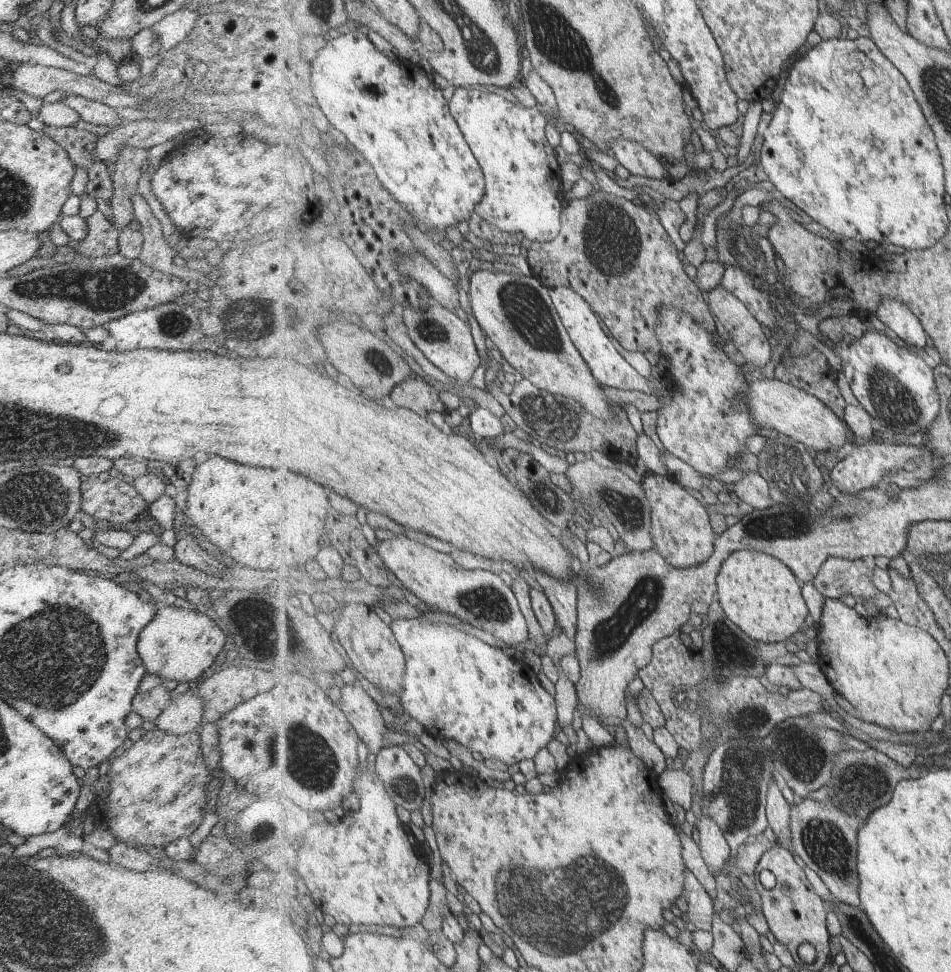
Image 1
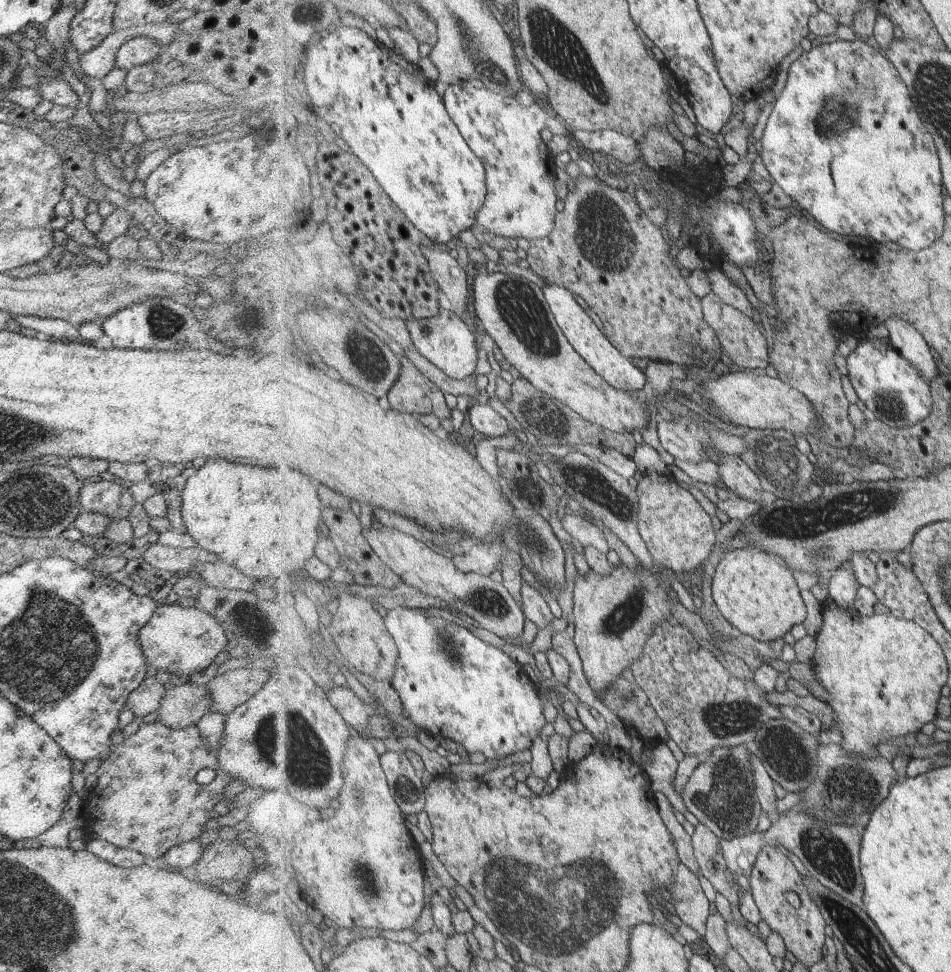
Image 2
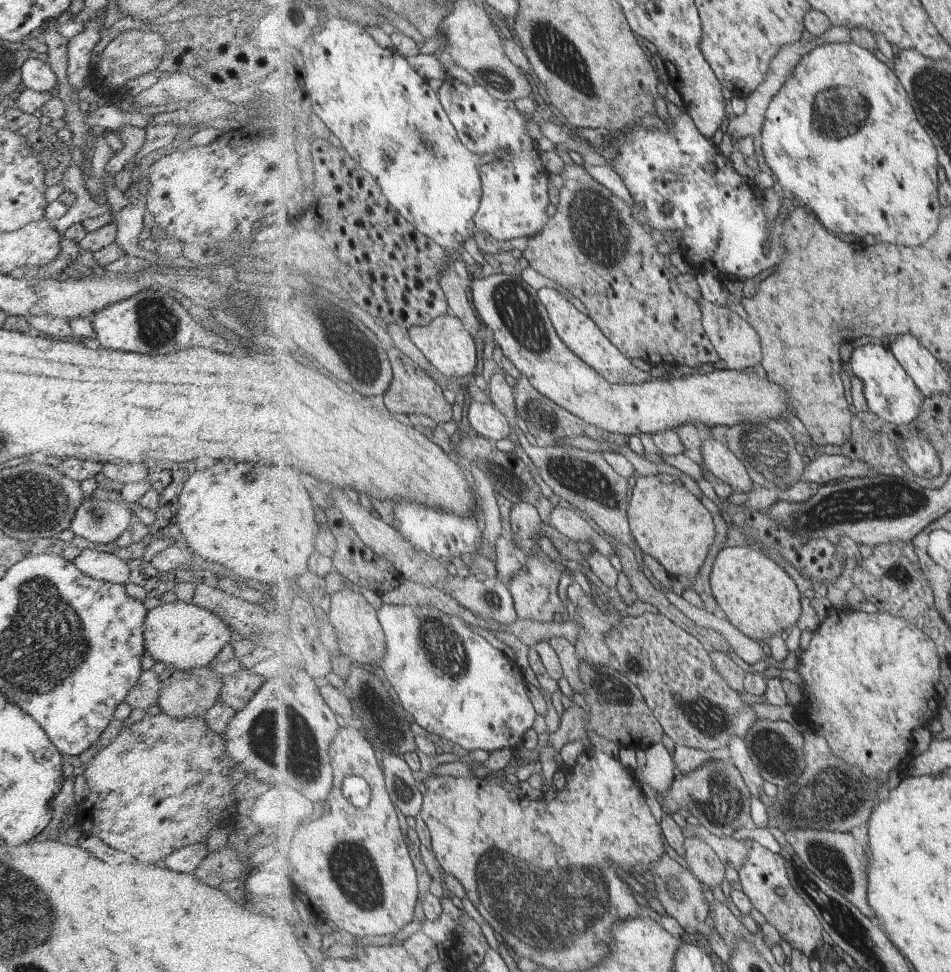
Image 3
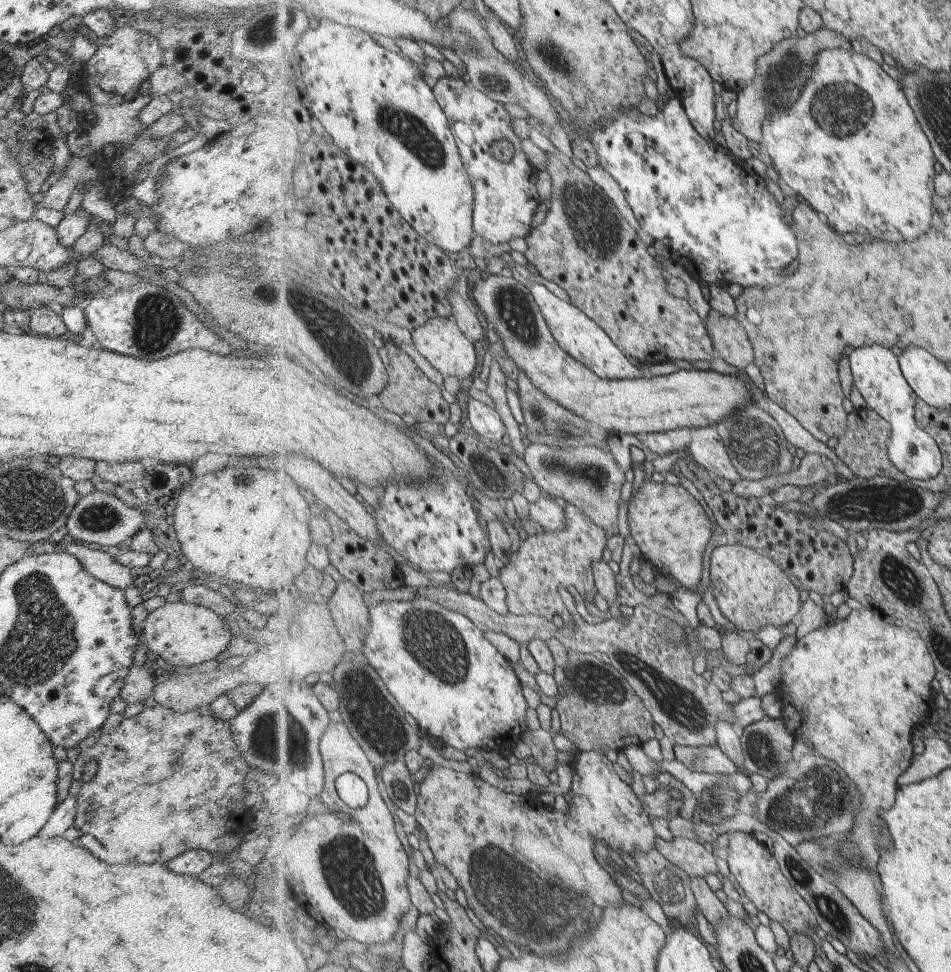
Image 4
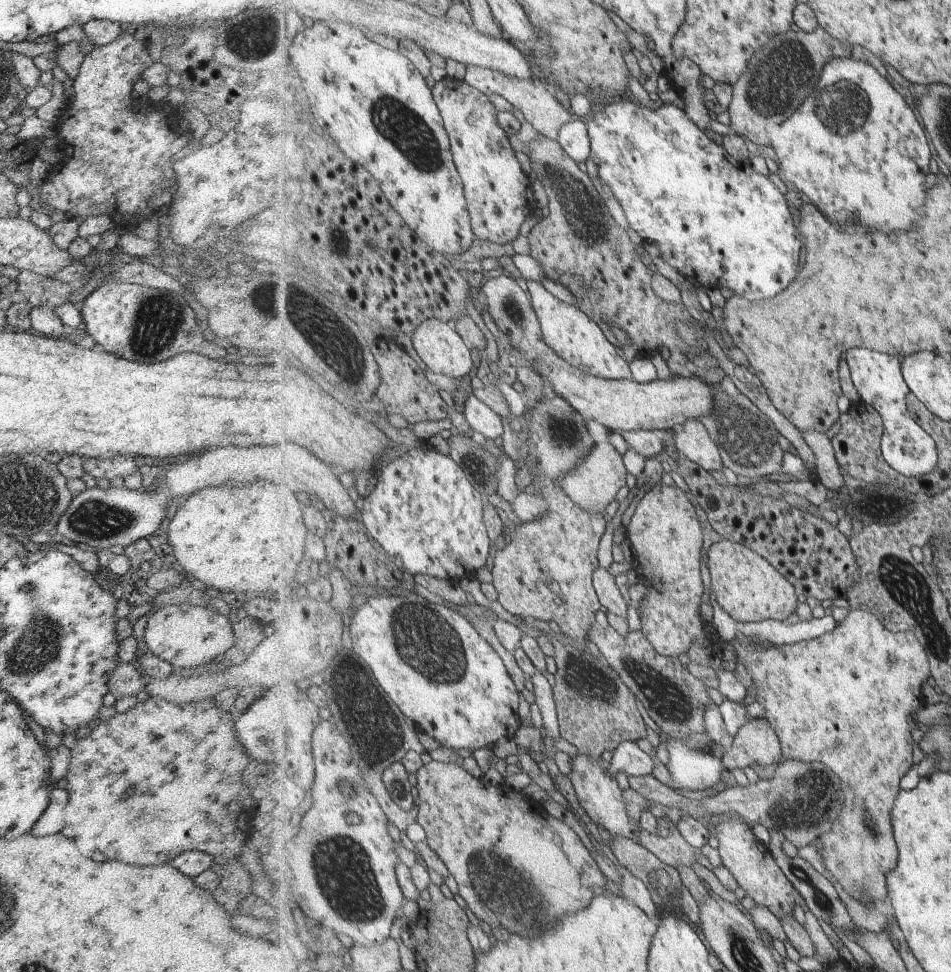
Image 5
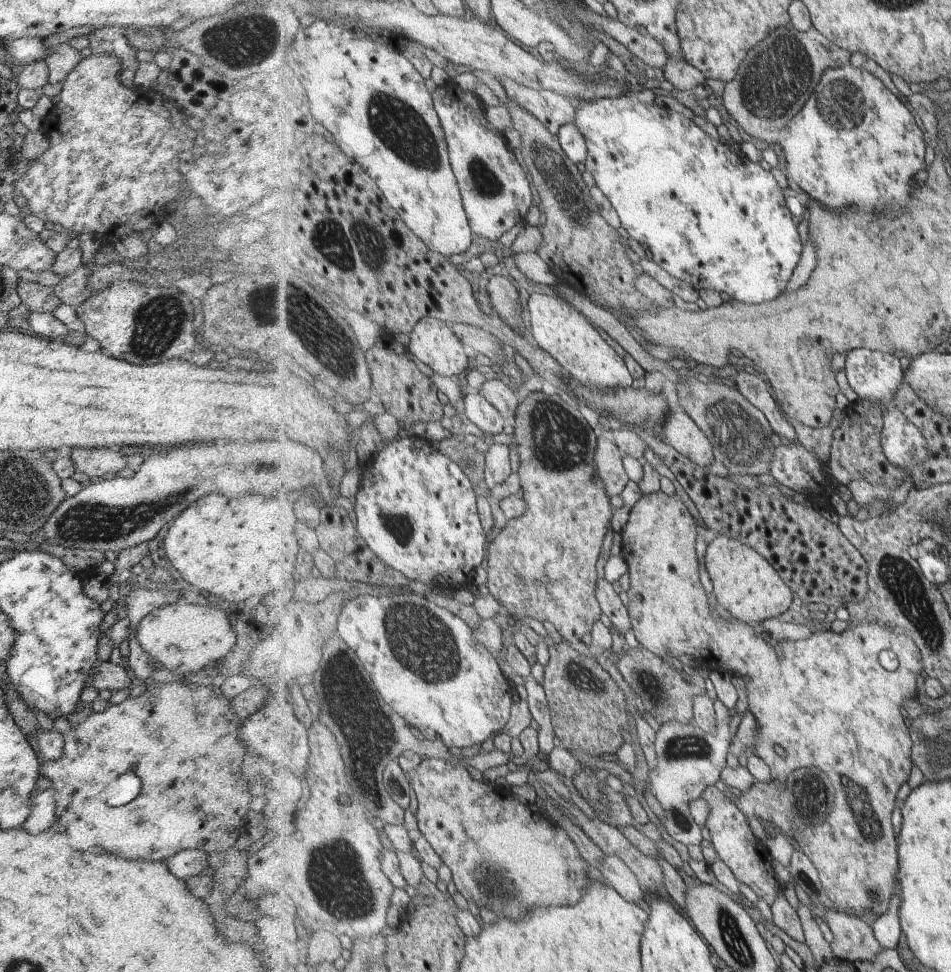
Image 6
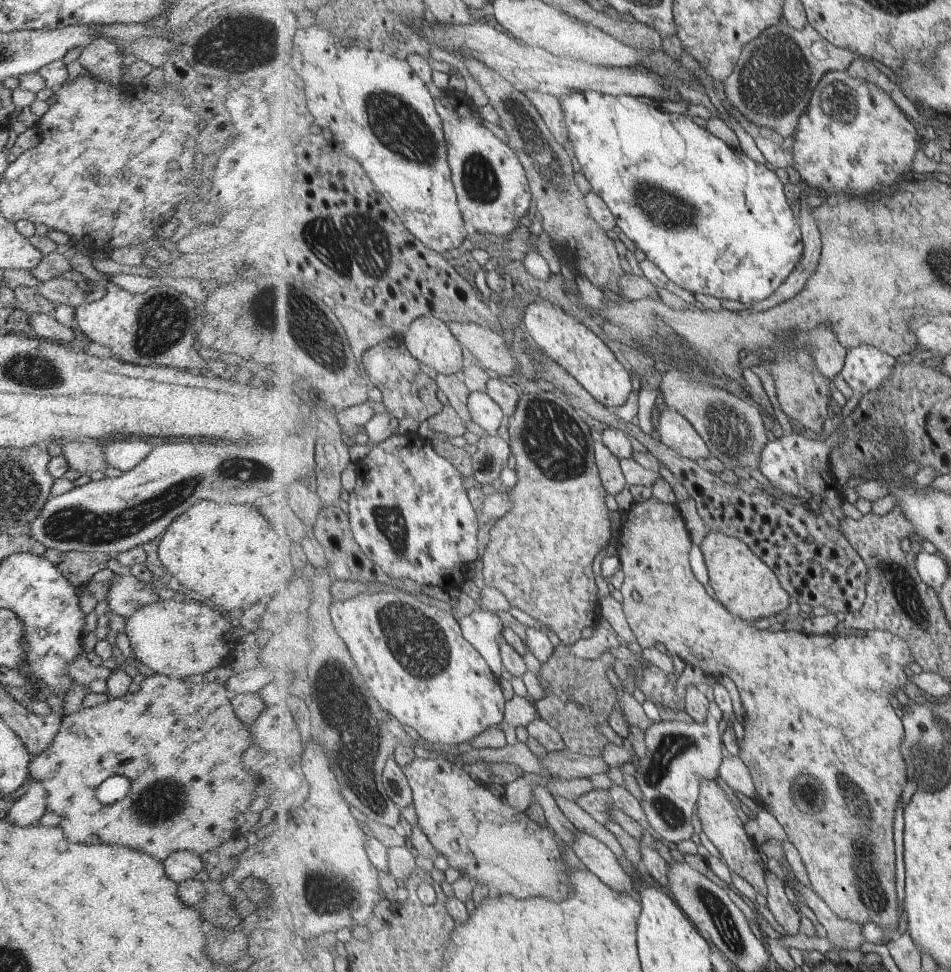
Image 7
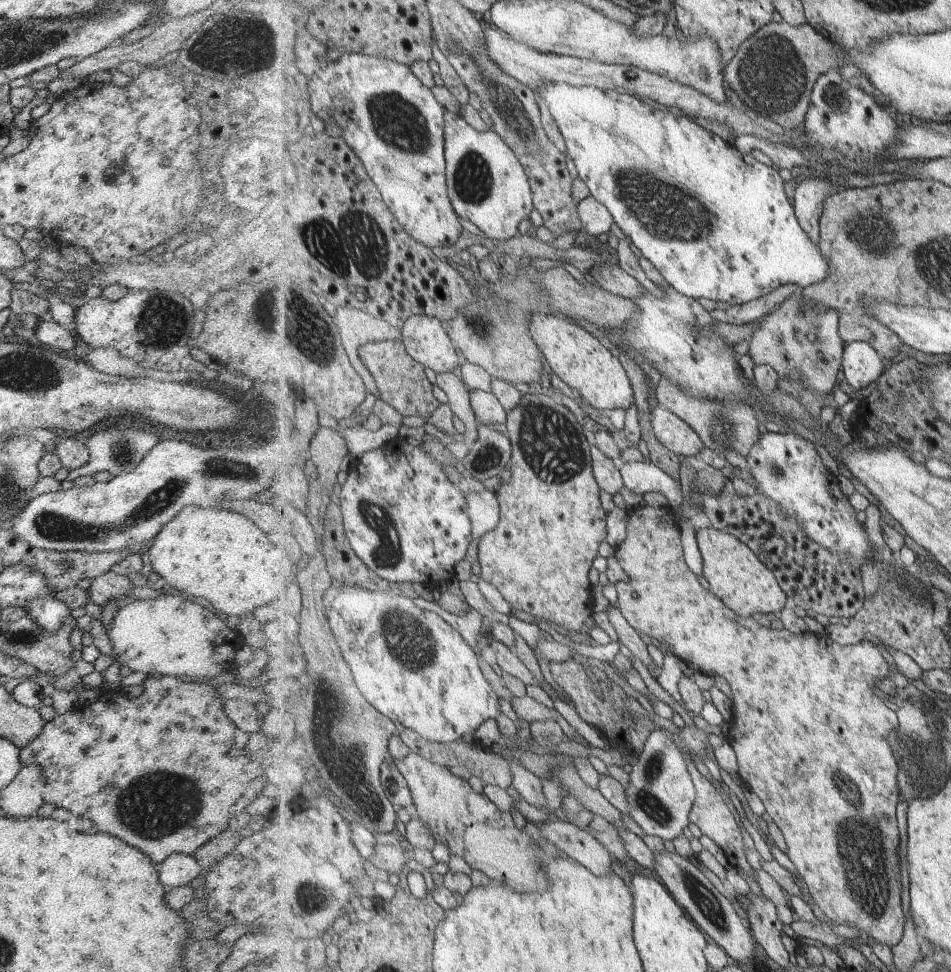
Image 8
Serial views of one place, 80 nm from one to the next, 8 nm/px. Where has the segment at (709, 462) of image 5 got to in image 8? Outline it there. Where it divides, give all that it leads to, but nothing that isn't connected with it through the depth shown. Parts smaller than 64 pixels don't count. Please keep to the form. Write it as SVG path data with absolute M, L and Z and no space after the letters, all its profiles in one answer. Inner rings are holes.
M664 406L651 411L651 426L660 442L675 456L697 456L705 444L701 436Z

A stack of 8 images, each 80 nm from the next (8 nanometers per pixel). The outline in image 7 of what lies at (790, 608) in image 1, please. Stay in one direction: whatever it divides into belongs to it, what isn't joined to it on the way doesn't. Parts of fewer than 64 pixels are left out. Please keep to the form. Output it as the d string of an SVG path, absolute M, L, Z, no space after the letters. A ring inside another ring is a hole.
M710 532L700 548L716 598L736 617L753 623L759 618L773 619L790 607L790 594L783 588L777 574L745 542L734 536Z

